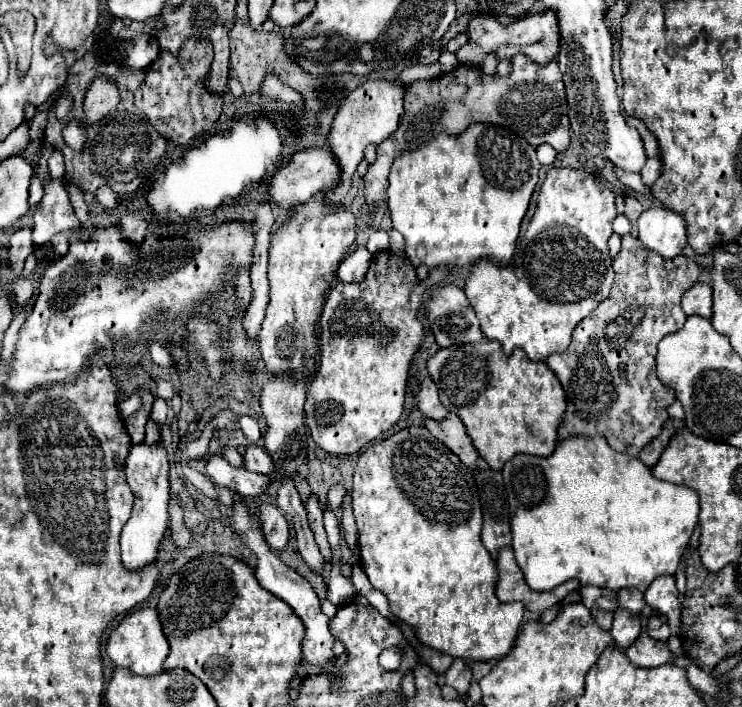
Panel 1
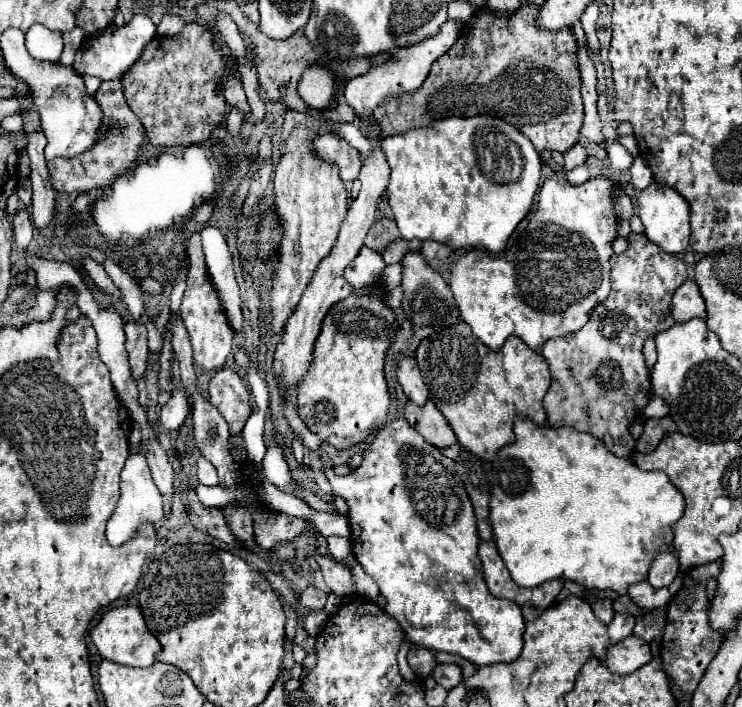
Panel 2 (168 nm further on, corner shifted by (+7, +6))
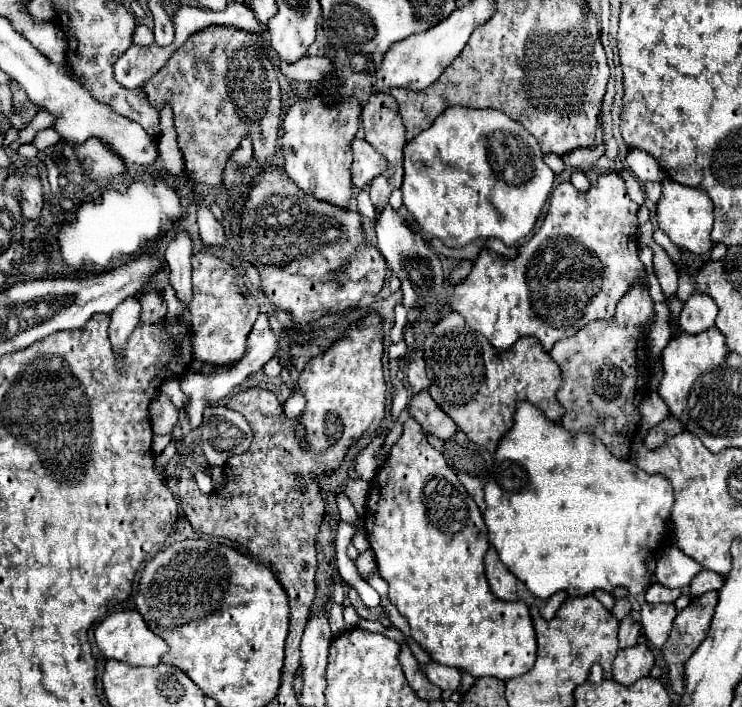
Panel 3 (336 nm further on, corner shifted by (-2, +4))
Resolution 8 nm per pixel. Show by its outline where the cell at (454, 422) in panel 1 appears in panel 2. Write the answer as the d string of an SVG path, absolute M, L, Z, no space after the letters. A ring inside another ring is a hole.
M428 400L424 406L408 402L404 408L404 418L424 436L426 442L434 446L452 446L456 444L456 434L450 430L450 424L442 416L442 412Z

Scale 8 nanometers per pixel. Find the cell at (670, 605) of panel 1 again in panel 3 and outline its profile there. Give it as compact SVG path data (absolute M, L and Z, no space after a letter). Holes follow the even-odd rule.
M671 546L657 558L655 580L667 588L683 588L689 586L691 578L701 572L699 564L685 556L679 548Z

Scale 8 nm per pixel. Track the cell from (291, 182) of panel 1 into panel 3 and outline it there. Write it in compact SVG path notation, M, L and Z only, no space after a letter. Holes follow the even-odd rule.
M355 138L351 142L353 164L351 164L351 180L357 188L365 188L375 176L385 170L385 160L371 148L365 140Z

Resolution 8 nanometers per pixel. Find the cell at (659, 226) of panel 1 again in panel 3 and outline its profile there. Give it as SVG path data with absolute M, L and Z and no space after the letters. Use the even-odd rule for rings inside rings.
M665 178L661 184L663 184L663 194L657 202L657 224L659 224L659 228L679 248L685 248L693 254L709 252L711 250L709 232L713 228L713 208L711 208L711 200L707 198L707 194L697 192L697 188L677 184L669 178Z

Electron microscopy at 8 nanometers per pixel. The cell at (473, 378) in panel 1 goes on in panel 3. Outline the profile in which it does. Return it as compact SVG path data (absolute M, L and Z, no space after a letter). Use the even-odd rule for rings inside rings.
M451 312L425 338L423 354L425 354L427 374L433 382L429 388L429 394L441 406L441 410L467 434L467 438L471 442L475 442L477 446L485 448L489 454L495 454L497 444L501 442L501 436L505 436L509 432L509 428L513 426L513 416L515 416L515 408L519 402L535 404L537 408L543 410L543 414L551 422L561 422L561 418L565 414L561 404L555 398L555 392L561 386L559 366L547 352L543 352L539 340L535 340L531 336L519 338L513 344L513 348L501 352L501 350L493 348L479 332L471 330L465 324L461 314Z

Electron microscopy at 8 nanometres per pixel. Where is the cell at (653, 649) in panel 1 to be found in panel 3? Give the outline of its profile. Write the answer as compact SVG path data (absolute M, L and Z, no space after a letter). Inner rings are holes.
M637 644L631 648L619 650L617 658L613 660L613 678L625 686L633 684L639 678L649 676L655 664L655 656L645 644Z

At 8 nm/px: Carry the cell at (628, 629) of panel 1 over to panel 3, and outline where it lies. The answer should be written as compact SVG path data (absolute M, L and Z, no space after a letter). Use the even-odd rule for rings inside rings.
M631 616L623 618L619 624L619 648L629 648L629 646L637 644L639 634L641 634L639 622L633 620Z

